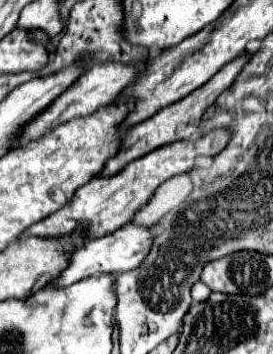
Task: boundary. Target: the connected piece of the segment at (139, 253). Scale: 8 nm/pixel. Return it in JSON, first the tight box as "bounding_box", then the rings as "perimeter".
{"bounding_box":[47,224,153,288],"perimeter":[[[125,224],[123,228],[115,230],[113,234],[107,234],[99,240],[91,240],[91,242],[85,242],[83,248],[77,248],[67,264],[67,268],[57,276],[53,278],[47,286],[51,288],[63,288],[63,286],[69,286],[69,284],[75,284],[75,280],[83,280],[87,276],[101,276],[101,274],[119,274],[119,272],[125,272],[125,270],[133,270],[137,268],[143,258],[149,254],[149,248],[151,248],[151,240],[153,240],[153,232],[151,228],[145,228],[145,226],[131,226],[131,224]]]}

